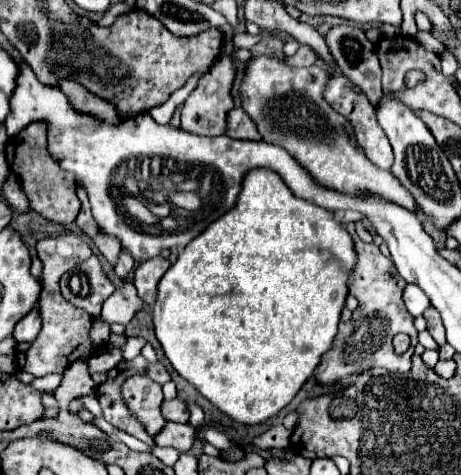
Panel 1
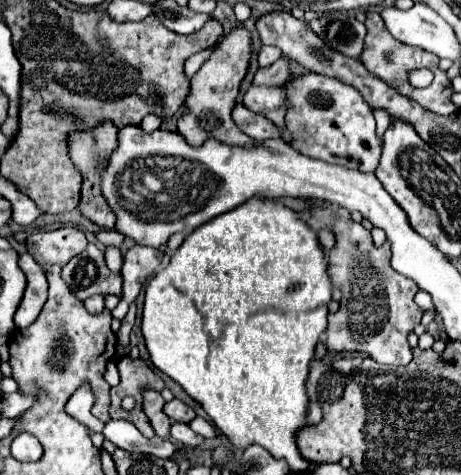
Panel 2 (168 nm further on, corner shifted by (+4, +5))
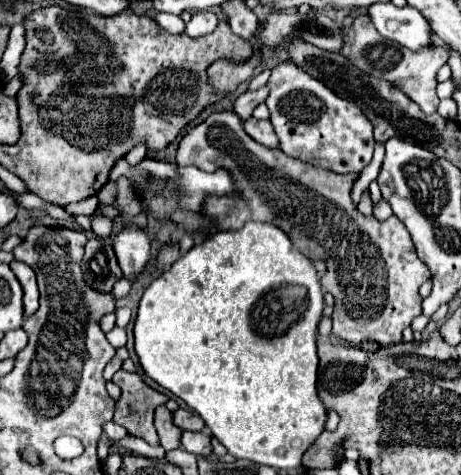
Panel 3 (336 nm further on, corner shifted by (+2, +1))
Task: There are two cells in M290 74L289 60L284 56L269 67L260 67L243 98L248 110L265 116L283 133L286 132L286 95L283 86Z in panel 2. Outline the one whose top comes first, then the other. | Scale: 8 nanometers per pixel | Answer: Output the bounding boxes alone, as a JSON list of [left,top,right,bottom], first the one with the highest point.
[[252,58,291,87],[243,85,286,133]]

